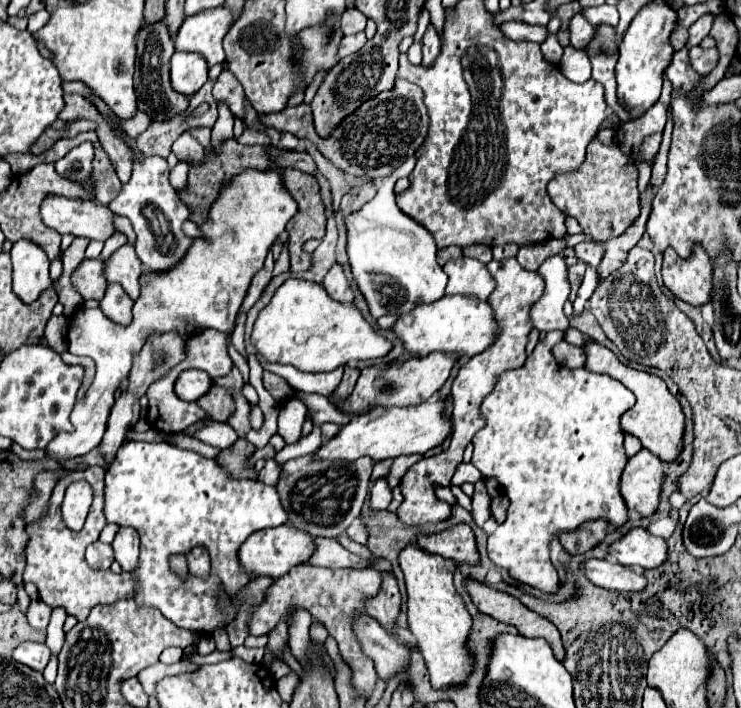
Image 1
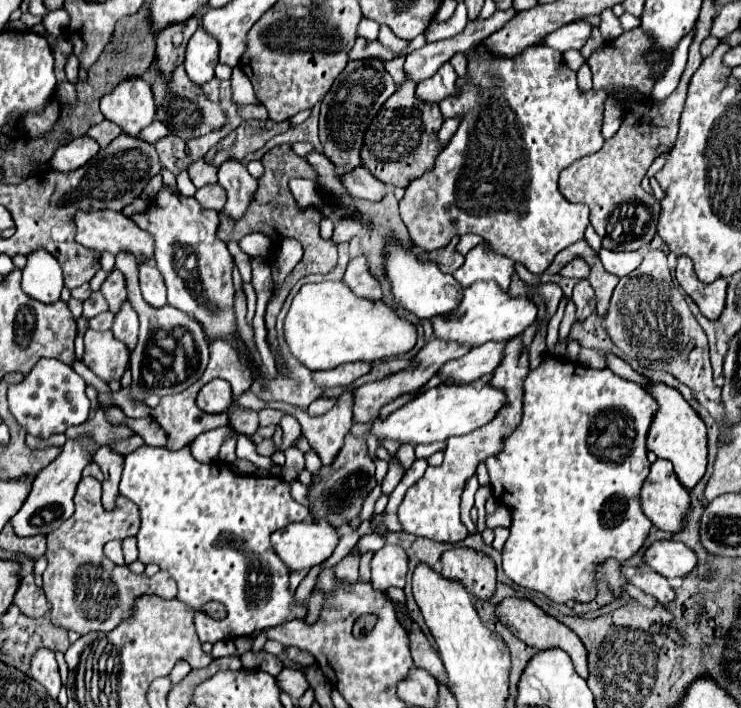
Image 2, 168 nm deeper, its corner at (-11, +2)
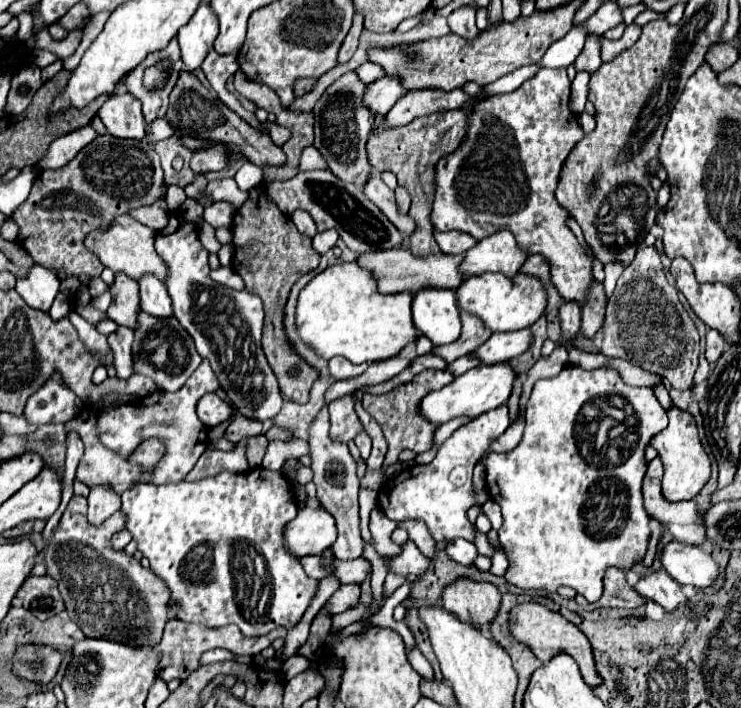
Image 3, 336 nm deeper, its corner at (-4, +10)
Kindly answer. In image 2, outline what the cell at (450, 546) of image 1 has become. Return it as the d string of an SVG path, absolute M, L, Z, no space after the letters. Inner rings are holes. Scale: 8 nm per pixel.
M468 548L446 550L440 558L440 574L448 580L458 580L478 600L490 600L496 592L494 562Z

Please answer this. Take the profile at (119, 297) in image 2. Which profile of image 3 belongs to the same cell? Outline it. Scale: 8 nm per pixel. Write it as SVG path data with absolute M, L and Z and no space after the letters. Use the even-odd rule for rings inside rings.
M117 272L113 284L109 286L109 292L113 296L113 302L107 310L107 316L119 326L135 328L135 318L139 312L139 284L123 272Z

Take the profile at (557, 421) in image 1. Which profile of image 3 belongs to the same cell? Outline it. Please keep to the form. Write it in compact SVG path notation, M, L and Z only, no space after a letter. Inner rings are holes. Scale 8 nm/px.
M565 366L557 376L537 380L533 386L533 392L527 402L527 424L525 434L521 438L521 444L513 448L511 452L491 452L485 458L485 470L487 470L487 492L489 496L501 506L503 510L503 526L499 528L499 540L507 552L509 568L505 572L505 580L519 586L519 588L541 588L547 592L557 592L559 586L571 586L577 594L583 594L587 602L595 602L603 594L603 574L607 566L627 566L631 568L633 562L641 560L647 552L647 542L651 536L649 530L649 516L645 516L643 498L641 498L641 482L645 476L645 448L653 434L661 432L667 424L665 408L659 404L651 388L637 388L629 386L621 380L621 376L611 368L595 368L595 370L583 370L579 366Z

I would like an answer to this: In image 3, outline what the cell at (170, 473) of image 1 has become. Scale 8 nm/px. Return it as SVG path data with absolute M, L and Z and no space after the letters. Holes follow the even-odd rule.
M257 466L257 468L251 468L247 472L241 472L241 474L231 474L231 472L221 472L217 476L209 476L209 478L201 478L201 480L195 480L195 482L179 482L179 484L169 484L169 486L155 486L155 484L133 484L129 490L125 490L125 494L121 494L123 498L123 506L121 510L125 512L127 516L127 530L133 534L133 540L137 542L137 548L139 552L143 552L145 558L149 558L151 562L151 568L153 572L157 572L171 588L171 598L177 600L181 604L181 612L177 614L179 620L183 622L197 622L197 624L203 624L203 626L227 626L227 624L237 624L239 630L245 634L245 636L265 636L269 630L273 630L275 626L285 626L285 628L291 628L299 622L299 618L303 616L303 612L307 610L313 594L315 594L315 586L317 586L317 580L309 578L299 560L295 556L289 556L289 552L283 548L283 538L281 538L281 532L283 532L283 526L293 520L299 512L297 504L295 504L295 498L293 498L293 490L291 490L291 484L289 480L285 482L285 476L281 472L273 472L273 470L267 470L263 466Z

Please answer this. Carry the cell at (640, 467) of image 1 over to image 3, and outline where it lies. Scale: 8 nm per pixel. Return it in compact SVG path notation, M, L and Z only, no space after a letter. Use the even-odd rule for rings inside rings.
M657 456L649 462L643 480L643 502L647 514L659 520L659 524L667 532L671 532L675 540L685 544L701 544L707 536L705 528L699 524L701 514L697 514L695 502L693 500L669 502L661 492L661 476L663 476L663 464Z

